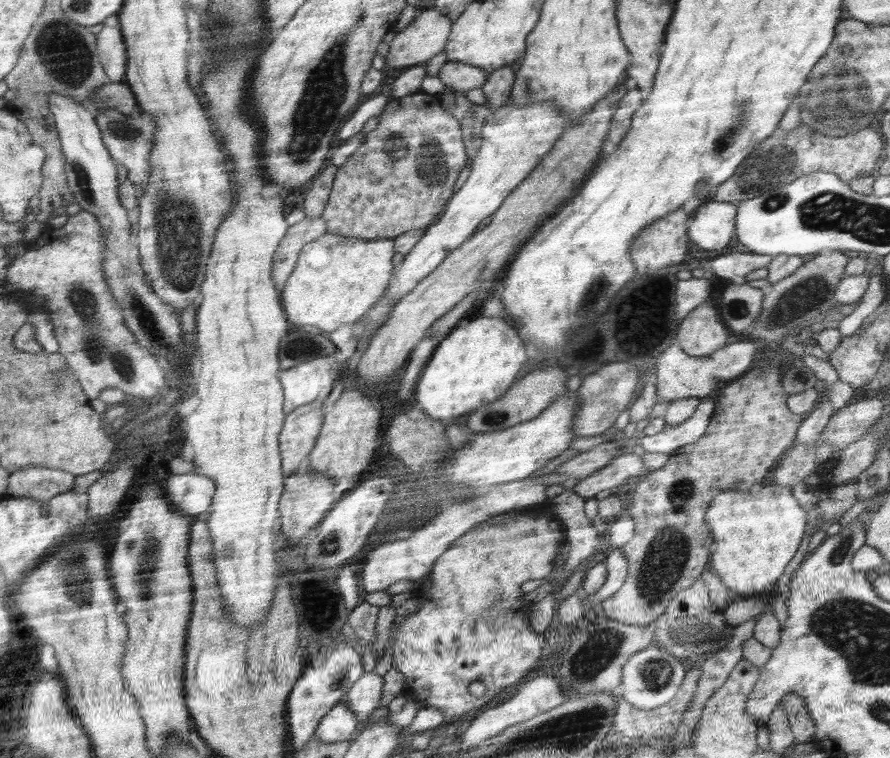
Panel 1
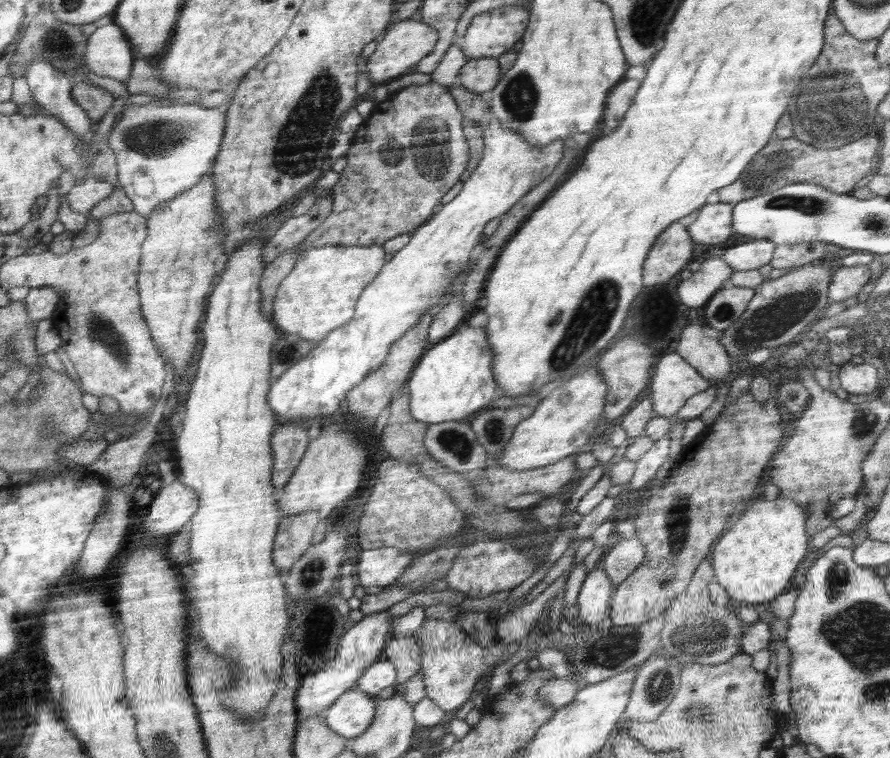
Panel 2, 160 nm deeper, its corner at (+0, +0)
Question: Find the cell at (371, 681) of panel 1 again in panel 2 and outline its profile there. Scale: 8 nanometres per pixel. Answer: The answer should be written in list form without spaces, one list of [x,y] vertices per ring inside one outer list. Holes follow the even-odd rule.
[[[380,657],[363,672],[363,676],[358,680],[355,688],[363,690],[375,698],[380,690],[397,683],[396,675],[395,664]]]

